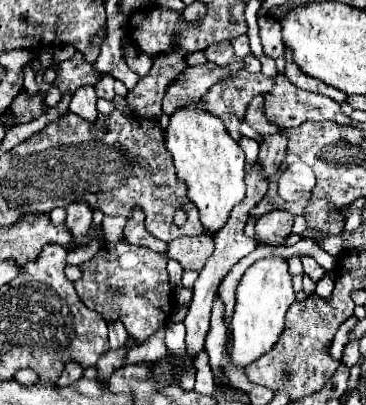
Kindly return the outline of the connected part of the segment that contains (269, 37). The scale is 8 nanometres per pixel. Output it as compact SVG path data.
M267 16L258 18L258 26L264 54L273 59L283 56L284 40L279 22Z

